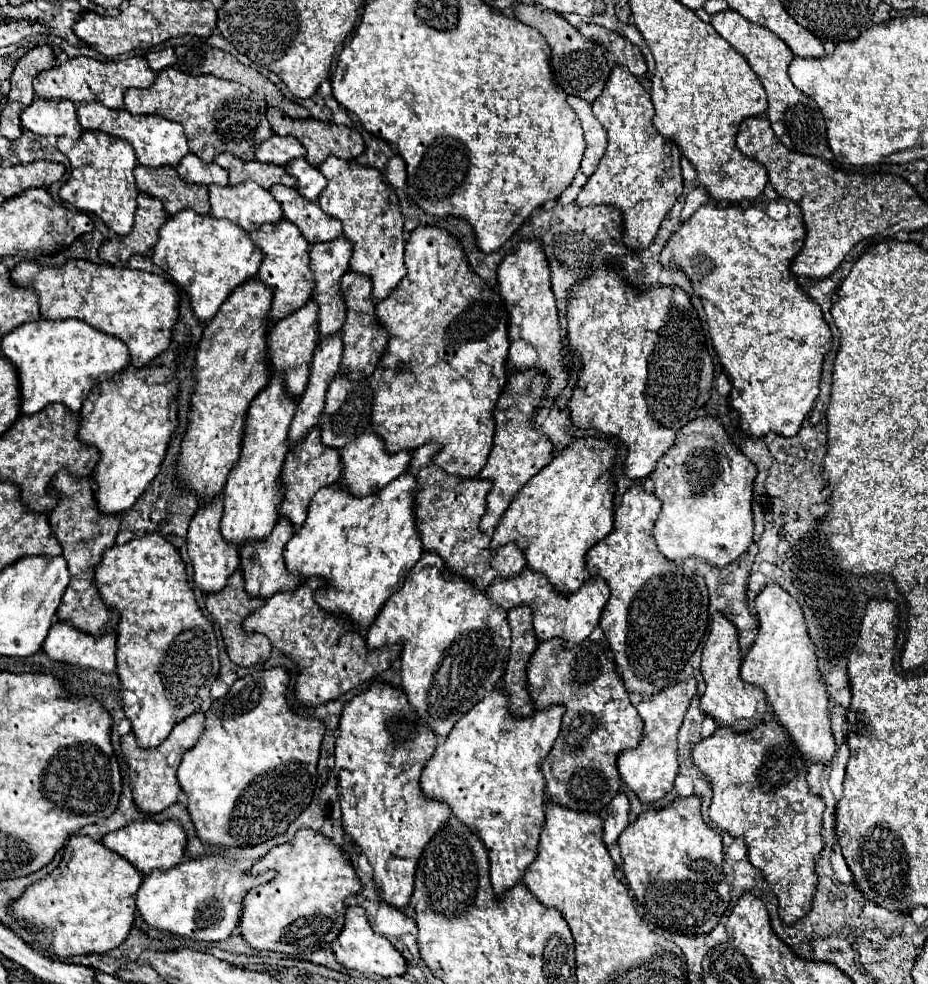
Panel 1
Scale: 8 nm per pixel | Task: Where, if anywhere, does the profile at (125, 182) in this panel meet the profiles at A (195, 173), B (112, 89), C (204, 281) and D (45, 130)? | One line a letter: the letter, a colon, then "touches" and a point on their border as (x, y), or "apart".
A: apart
B: apart
C: apart
D: touches (71, 138)

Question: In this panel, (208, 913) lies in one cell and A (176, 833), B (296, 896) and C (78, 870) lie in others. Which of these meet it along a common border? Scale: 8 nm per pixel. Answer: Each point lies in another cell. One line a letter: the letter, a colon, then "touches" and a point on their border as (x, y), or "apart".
A: touches (161, 870)
B: touches (253, 888)
C: touches (135, 894)

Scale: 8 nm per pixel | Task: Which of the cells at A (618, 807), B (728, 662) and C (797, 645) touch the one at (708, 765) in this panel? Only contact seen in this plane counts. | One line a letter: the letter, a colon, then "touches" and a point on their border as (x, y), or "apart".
A: apart
B: touches (744, 731)
C: touches (788, 739)

